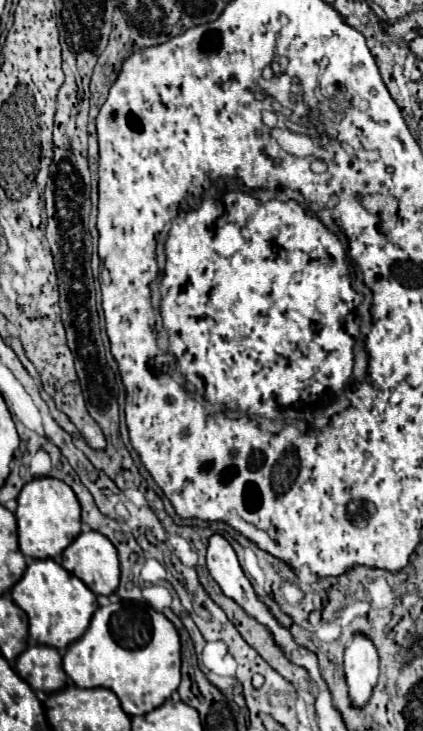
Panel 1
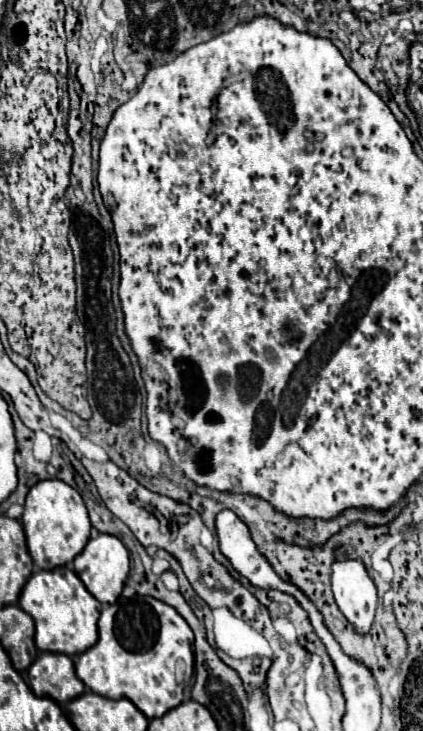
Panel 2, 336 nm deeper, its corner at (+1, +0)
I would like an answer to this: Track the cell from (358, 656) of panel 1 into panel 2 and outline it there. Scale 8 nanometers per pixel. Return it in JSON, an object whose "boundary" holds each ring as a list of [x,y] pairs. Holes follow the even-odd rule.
{"boundary":[[[355,559],[335,561],[331,585],[339,611],[355,627],[355,631],[359,631],[359,635],[367,635],[379,599],[375,583],[371,581],[365,565]]]}

